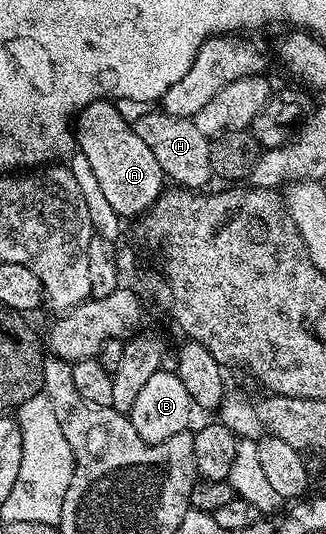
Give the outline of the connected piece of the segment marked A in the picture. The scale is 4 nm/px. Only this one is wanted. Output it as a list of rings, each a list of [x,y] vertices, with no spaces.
[[[94,100],[79,111],[73,121],[77,152],[89,158],[90,167],[106,201],[120,218],[142,217],[165,191],[165,177],[153,150],[134,133],[132,121],[121,118],[110,100]]]

